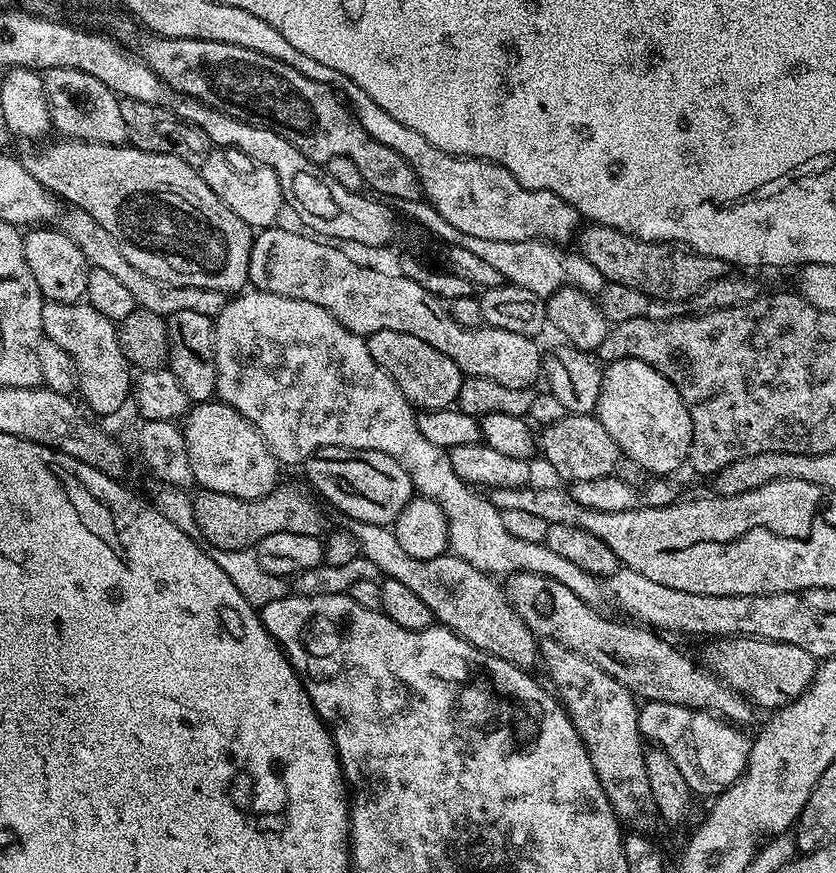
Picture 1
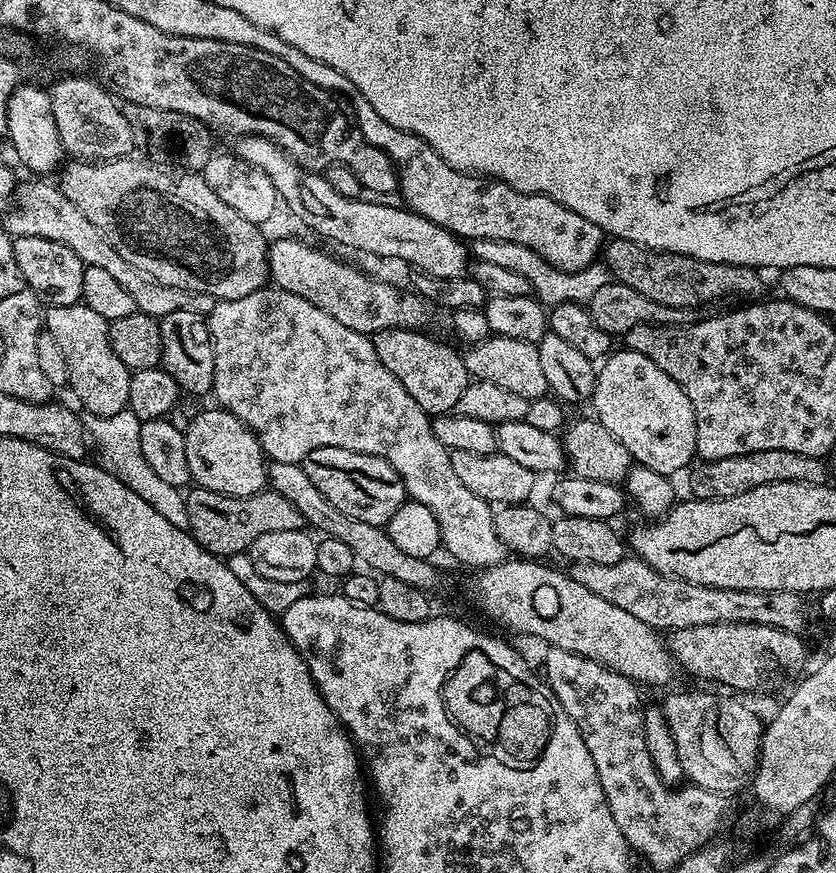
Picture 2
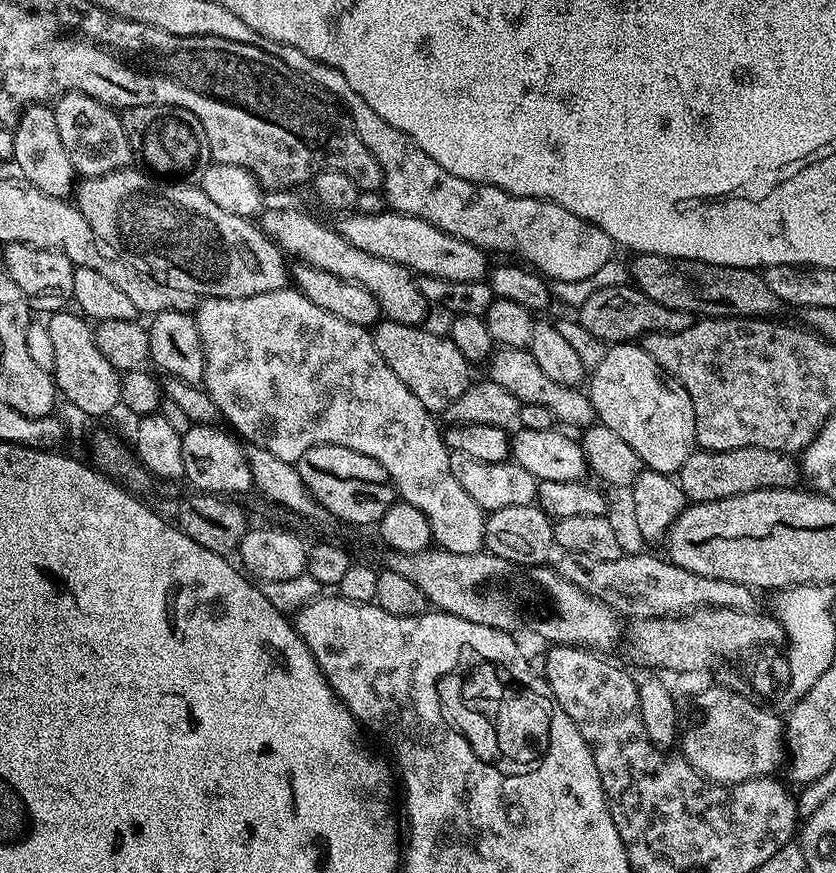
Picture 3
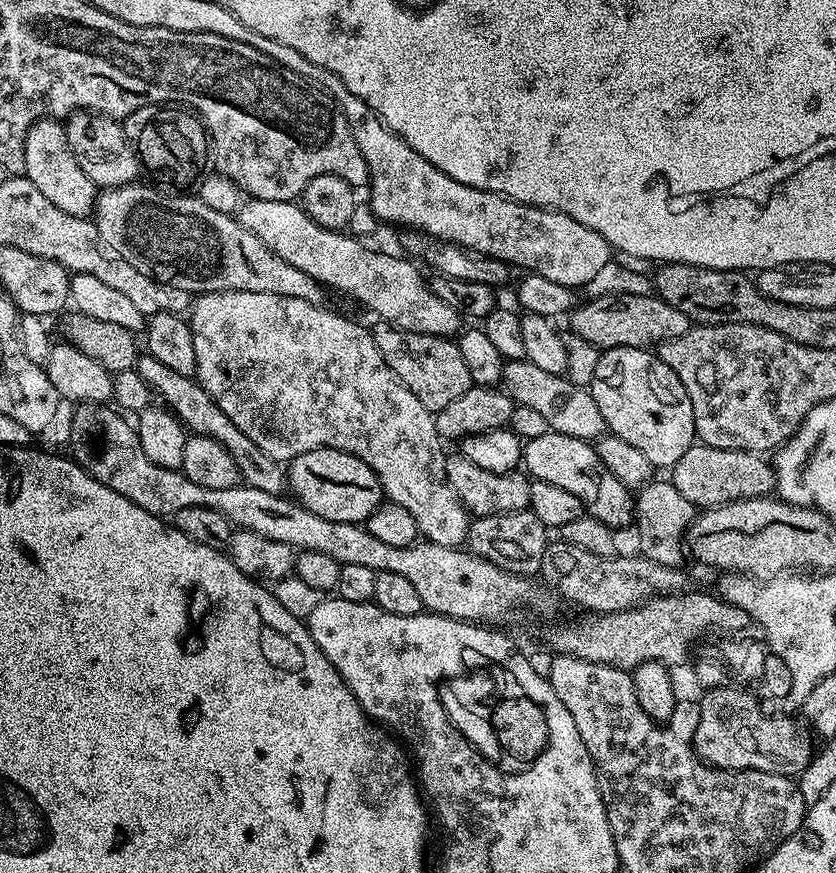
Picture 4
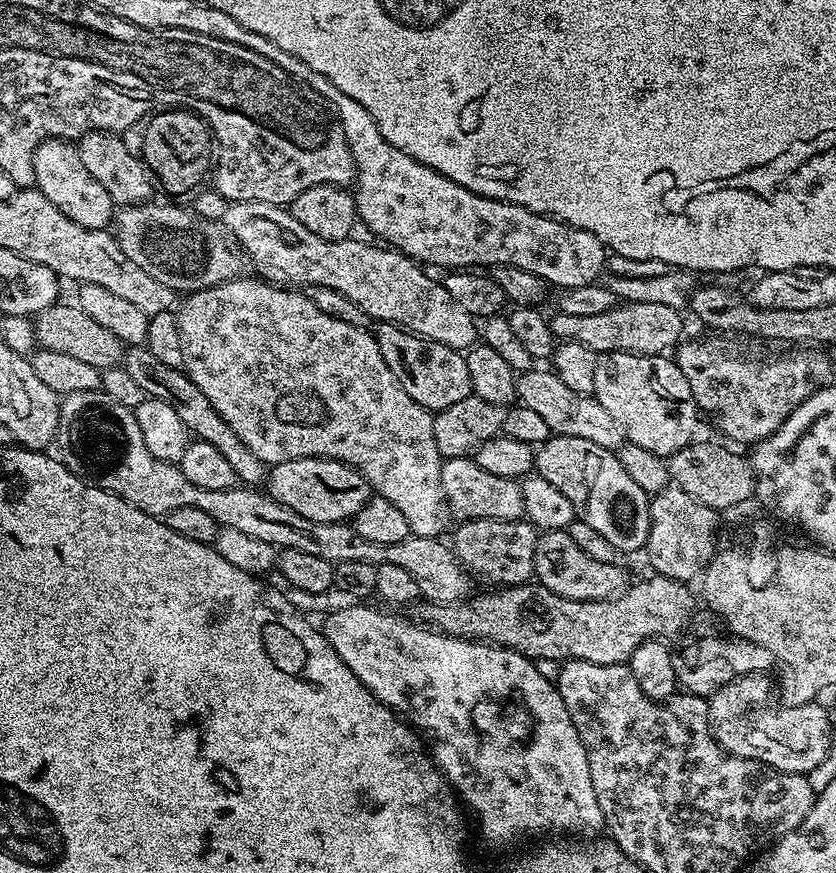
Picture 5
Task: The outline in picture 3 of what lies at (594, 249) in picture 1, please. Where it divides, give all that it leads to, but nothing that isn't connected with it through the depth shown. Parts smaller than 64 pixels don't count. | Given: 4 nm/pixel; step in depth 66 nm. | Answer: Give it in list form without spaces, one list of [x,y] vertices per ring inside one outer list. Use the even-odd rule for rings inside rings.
[[[645,252],[633,255],[630,261],[631,283],[646,298],[654,298],[658,306],[666,306],[670,310],[682,310],[691,312],[696,318],[715,318],[718,316],[741,316],[742,318],[776,318],[785,311],[786,306],[766,286],[763,275],[755,268],[739,268],[738,266],[718,266],[710,262],[698,262],[690,258],[670,258],[658,254],[646,254]]]

